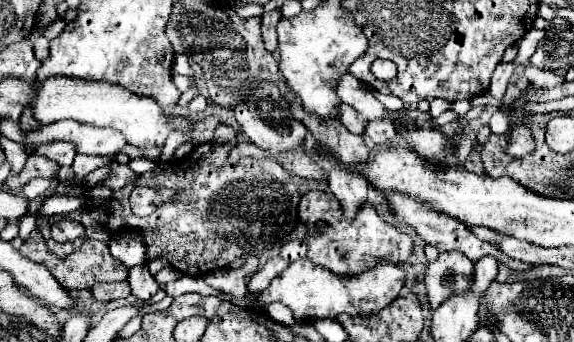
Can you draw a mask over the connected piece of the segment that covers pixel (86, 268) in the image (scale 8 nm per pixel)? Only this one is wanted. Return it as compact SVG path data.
M33 230L31 236L29 236L29 240L23 242L23 246L21 246L19 252L21 252L25 258L35 260L37 264L43 264L43 266L53 274L53 278L55 278L65 290L69 290L69 292L75 292L75 290L91 290L91 288L93 288L95 284L99 284L99 282L121 282L121 280L127 278L127 268L125 268L119 260L115 260L115 258L111 256L111 252L109 252L109 246L103 244L103 242L99 242L99 240L89 240L89 238L85 238L85 240L83 240L83 246L81 246L79 250L75 250L75 252L69 254L67 258L57 258L57 256L53 256L53 254L47 250L47 244L45 244L41 232L39 232L39 230Z

